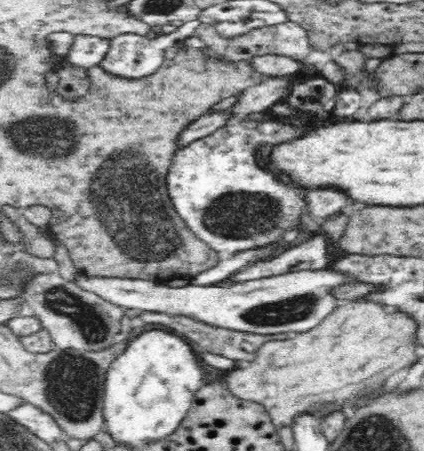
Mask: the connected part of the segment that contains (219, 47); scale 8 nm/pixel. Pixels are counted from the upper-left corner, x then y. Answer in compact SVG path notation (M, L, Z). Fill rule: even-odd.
M289 20L279 25L253 29L243 33L243 35L235 35L235 37L231 38L222 37L213 25L200 23L197 31L192 36L199 37L205 43L205 46L201 48L201 53L205 53L206 57L213 58L217 62L238 64L255 56L284 55L297 60L297 62L304 63L309 53L311 53L311 45L306 30L298 23Z

